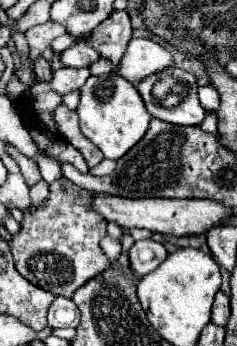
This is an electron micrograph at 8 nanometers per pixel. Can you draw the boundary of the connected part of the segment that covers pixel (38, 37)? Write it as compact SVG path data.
M54 21L42 23L42 25L34 25L25 32L28 45L30 45L30 61L34 63L34 59L60 35L64 35L66 29Z

